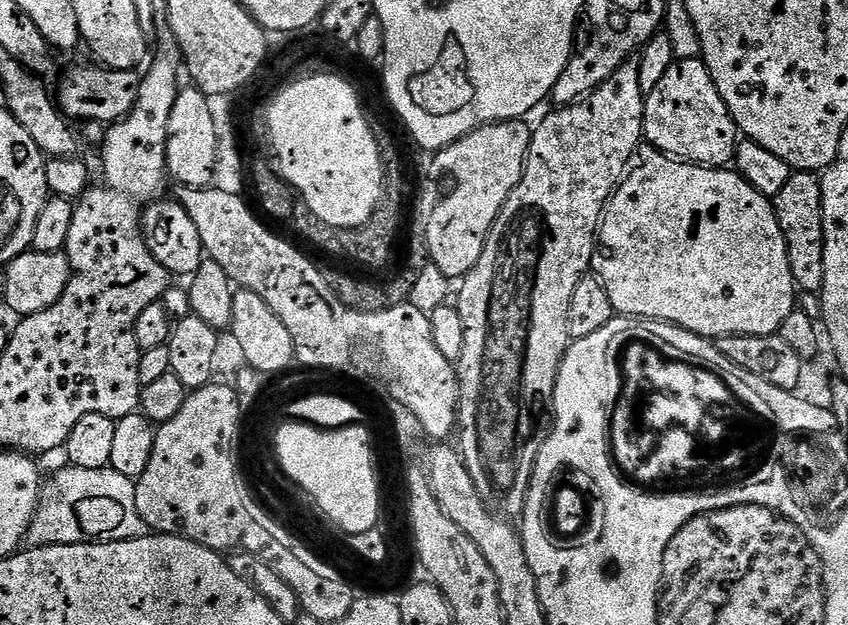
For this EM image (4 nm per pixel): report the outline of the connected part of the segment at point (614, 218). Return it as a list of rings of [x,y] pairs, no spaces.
[[[641,147],[634,167],[620,181],[620,187],[616,189],[612,199],[604,208],[598,233],[598,244],[602,252],[608,256],[603,256],[603,254],[593,256],[592,268],[595,275],[600,277],[602,286],[606,286],[606,294],[610,294],[610,306],[614,306],[614,310],[621,317],[660,320],[663,324],[673,324],[699,336],[709,338],[774,336],[779,333],[782,322],[786,322],[786,318],[790,318],[790,314],[797,311],[798,308],[798,304],[796,304],[798,289],[790,274],[790,258],[788,257],[786,238],[782,234],[782,226],[776,217],[773,201],[767,196],[758,194],[758,190],[754,190],[754,186],[750,186],[750,182],[742,179],[740,173],[735,170],[703,168],[701,164],[687,164],[685,160],[668,156],[665,152],[659,152],[657,148]]]

